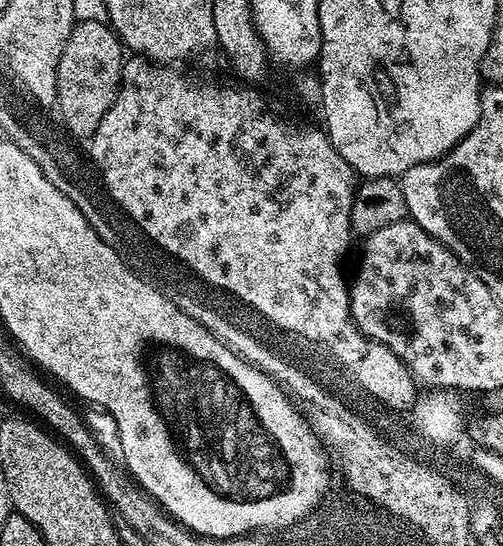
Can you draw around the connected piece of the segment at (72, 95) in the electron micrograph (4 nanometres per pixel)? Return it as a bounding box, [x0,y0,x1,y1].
[56,20,127,139]

